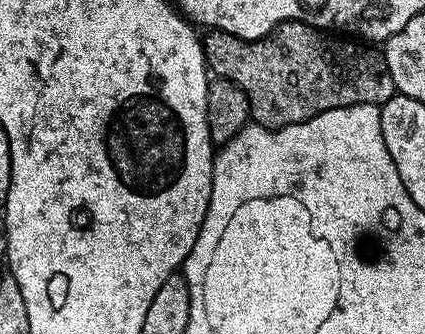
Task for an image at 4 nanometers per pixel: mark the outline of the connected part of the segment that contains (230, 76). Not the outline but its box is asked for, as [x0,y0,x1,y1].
[201,22,397,130]

